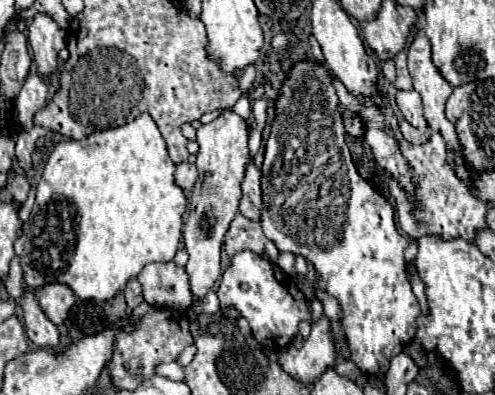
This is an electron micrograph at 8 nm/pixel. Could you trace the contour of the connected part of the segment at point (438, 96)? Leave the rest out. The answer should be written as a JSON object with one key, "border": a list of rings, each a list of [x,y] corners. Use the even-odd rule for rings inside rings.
{"border":[[[419,32],[415,36],[415,40],[411,42],[411,46],[407,48],[407,58],[409,58],[409,72],[411,72],[411,78],[413,78],[413,88],[421,94],[423,98],[423,106],[425,106],[425,120],[427,120],[427,126],[433,130],[433,132],[439,132],[443,138],[445,138],[445,144],[447,144],[447,150],[453,154],[461,148],[459,144],[459,138],[457,138],[457,132],[455,132],[455,126],[447,120],[445,116],[445,102],[447,98],[451,96],[453,92],[453,86],[439,74],[439,70],[435,68],[433,60],[431,60],[431,44],[429,44],[429,38]]]}

